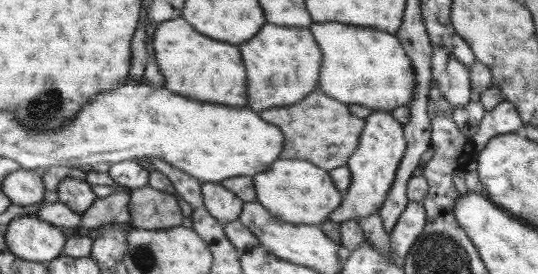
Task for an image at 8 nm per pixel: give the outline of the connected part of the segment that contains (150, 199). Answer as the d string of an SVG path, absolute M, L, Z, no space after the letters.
M152 187L131 190L130 215L137 228L166 230L181 226L184 219L178 197Z

